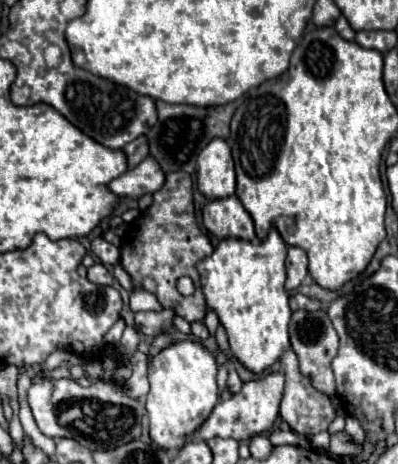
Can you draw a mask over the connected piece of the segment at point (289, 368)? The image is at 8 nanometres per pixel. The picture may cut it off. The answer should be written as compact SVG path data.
M288 348L284 352L284 356L280 358L280 364L282 364L282 370L284 370L284 376L286 376L286 390L284 390L284 398L282 398L282 404L280 404L280 416L282 420L286 420L290 424L290 428L296 432L296 434L302 434L302 436L314 436L318 432L324 432L328 430L330 422L336 418L334 414L334 408L330 404L330 398L322 392L318 392L308 378L304 378L298 370L298 358L294 354L292 348Z

